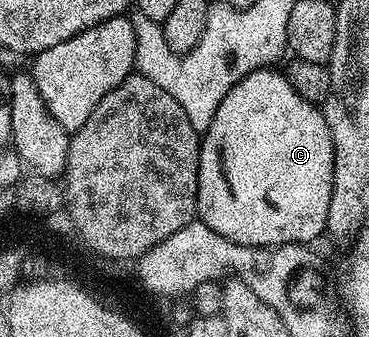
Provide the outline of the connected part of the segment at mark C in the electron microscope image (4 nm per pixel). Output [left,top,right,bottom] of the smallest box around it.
[197,67,335,247]

